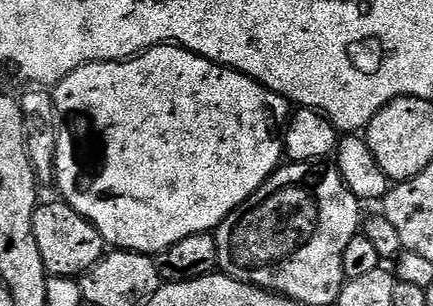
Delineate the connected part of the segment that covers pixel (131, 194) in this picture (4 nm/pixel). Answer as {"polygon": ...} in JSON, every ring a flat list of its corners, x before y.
{"polygon":[[176,44,153,46,144,54,127,58,124,62,92,62,80,66,57,83,52,96,59,128,55,156,56,189,61,189,60,197,64,202,90,222,101,233,106,244,119,250,158,256,181,240,216,231,221,221,232,210,239,208,239,204,246,202,283,162,283,124,289,121,290,102,283,95,271,92,255,79,248,78,246,74,215,64]]}

